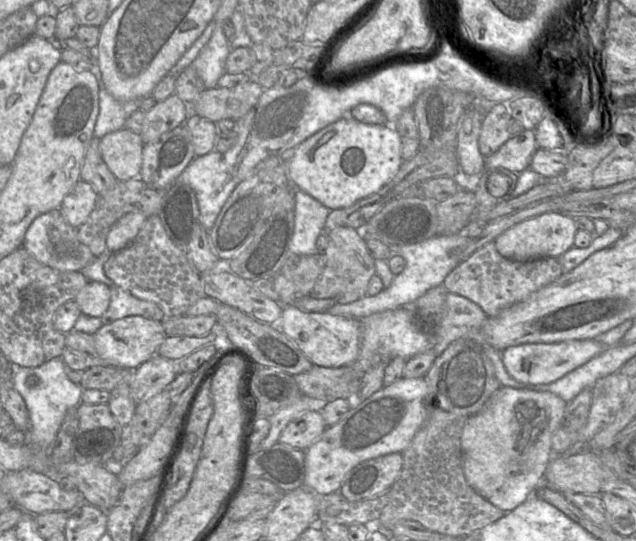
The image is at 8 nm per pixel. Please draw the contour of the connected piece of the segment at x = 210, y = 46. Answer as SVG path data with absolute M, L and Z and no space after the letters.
M217 23L210 40L190 65L196 70L205 89L217 87L218 80L225 73L225 63L230 52L225 33L220 23Z

